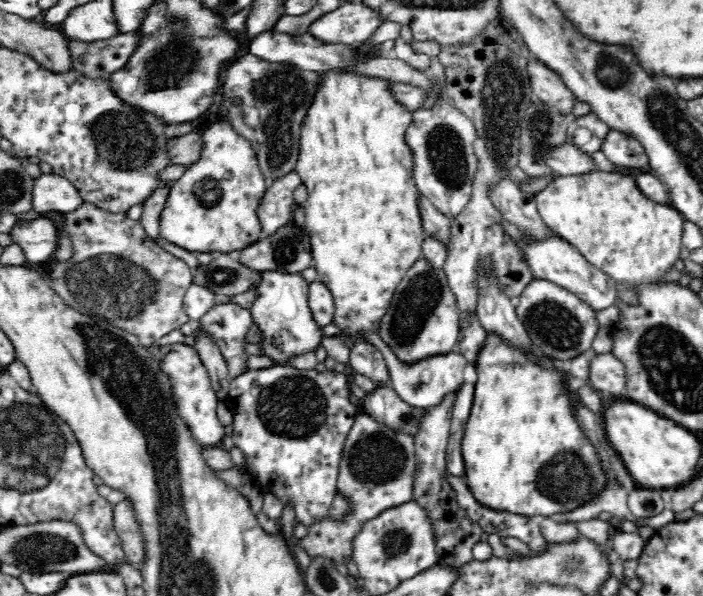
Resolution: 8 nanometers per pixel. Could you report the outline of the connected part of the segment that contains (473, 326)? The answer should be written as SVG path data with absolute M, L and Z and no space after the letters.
M461 314L459 336L456 351L476 366L479 351L483 348L482 342L486 340L486 329L476 314Z

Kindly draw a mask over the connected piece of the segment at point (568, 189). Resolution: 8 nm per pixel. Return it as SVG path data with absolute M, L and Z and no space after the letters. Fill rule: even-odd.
M592 170L576 176L556 176L555 179L535 195L538 213L558 237L580 250L582 256L602 272L621 285L653 283L673 268L680 256L682 224L685 219L674 208L648 200L636 186L632 174Z

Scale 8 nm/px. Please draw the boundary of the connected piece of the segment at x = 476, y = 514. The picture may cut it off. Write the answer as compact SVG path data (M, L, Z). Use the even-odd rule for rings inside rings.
M446 473L448 482L455 490L458 504L464 509L470 519L482 527L487 534L498 534L501 538L518 538L528 544L536 553L546 553L548 542L542 535L538 520L530 516L512 514L505 510L492 510L480 504L470 492L467 481Z

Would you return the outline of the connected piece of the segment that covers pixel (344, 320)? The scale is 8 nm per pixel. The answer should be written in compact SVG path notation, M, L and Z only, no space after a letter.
M327 71L320 74L321 84L300 128L300 153L298 161L296 161L295 171L300 175L300 179L302 179L302 183L308 191L308 198L303 207L306 212L305 230L307 231L307 240L311 244L313 266L318 271L321 283L325 284L333 294L335 306L333 322L338 328L342 328L342 333L339 336L342 336L348 344L354 346L360 340L366 341L366 335L364 335L366 332L378 333L378 322L382 320L382 316L386 314L388 307L390 307L396 286L407 273L407 270L419 258L423 257L421 250L426 233L423 229L420 206L417 200L419 188L413 177L413 154L406 144L406 132L408 125L412 122L413 114L396 101L396 98L392 95L392 85L388 81L384 81L384 78L364 77L356 75L352 71Z

